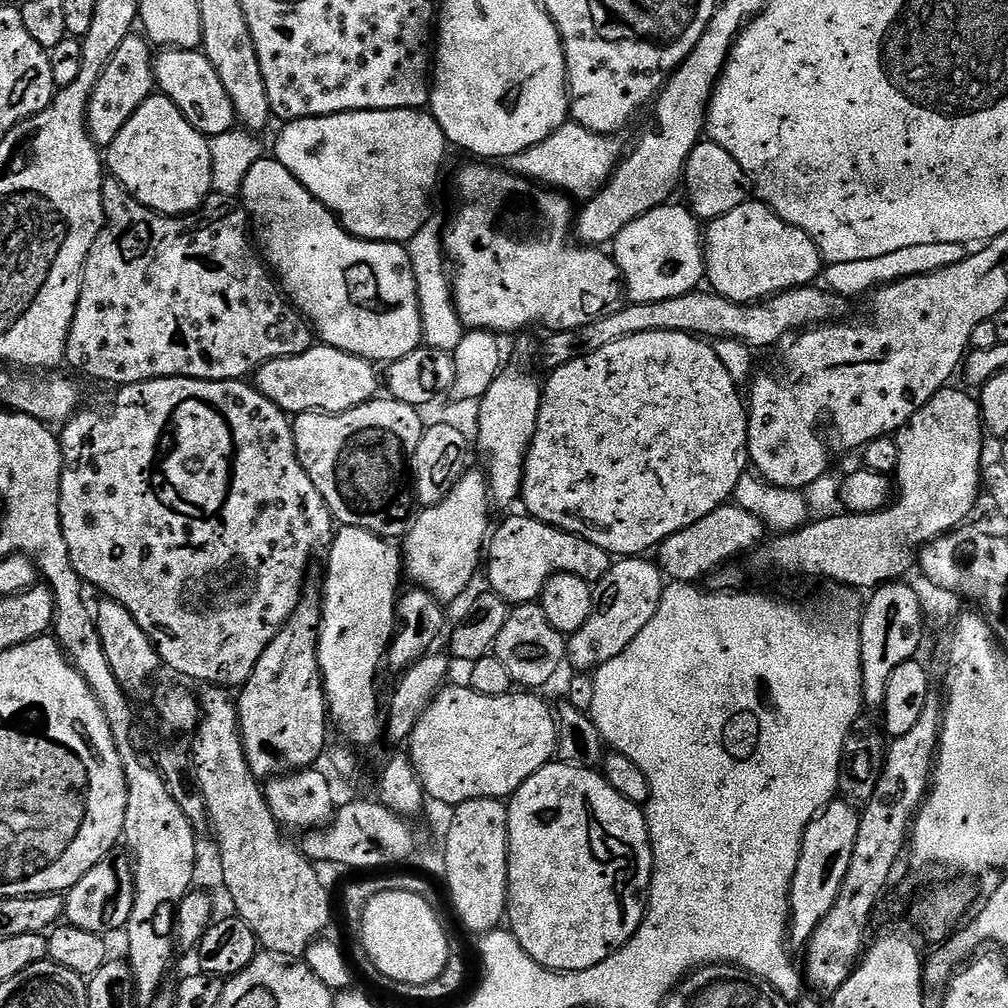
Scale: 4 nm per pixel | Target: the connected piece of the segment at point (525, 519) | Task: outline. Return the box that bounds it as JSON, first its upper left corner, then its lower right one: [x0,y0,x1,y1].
[486,515,613,606]

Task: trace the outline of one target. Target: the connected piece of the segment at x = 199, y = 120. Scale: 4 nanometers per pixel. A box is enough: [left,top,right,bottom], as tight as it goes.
[152,48,237,138]

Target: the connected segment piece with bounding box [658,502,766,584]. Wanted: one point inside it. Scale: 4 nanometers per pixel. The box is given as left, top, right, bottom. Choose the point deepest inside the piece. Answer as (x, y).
(713, 542)

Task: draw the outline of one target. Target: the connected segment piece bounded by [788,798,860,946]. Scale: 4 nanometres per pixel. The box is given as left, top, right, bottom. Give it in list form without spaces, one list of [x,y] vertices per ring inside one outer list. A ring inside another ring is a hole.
[[[837,798],[827,804],[806,826],[798,870],[794,870],[788,899],[788,940],[793,945],[807,945],[814,930],[818,930],[818,922],[830,914],[830,906],[834,906],[842,890],[842,878],[846,878],[846,870],[850,870],[850,858],[854,854],[859,825],[860,812],[857,805]]]

